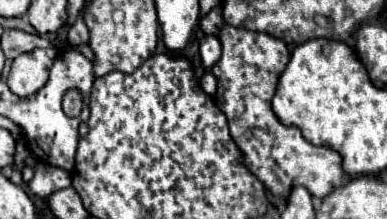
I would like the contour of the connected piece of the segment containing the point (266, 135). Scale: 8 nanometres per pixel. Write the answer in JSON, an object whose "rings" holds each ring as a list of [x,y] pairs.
{"rings":[[[231,25],[221,27],[217,37],[223,45],[223,55],[211,67],[211,73],[219,79],[213,99],[227,115],[231,137],[241,149],[249,171],[277,197],[287,197],[295,185],[305,187],[315,197],[325,197],[325,193],[339,187],[345,181],[341,155],[331,147],[309,143],[303,139],[299,127],[283,125],[271,109],[279,75],[289,63],[287,45],[267,33],[255,33]]]}

